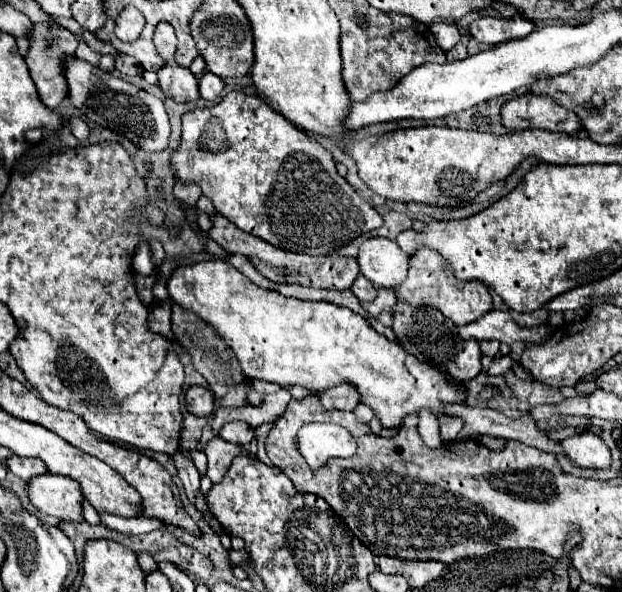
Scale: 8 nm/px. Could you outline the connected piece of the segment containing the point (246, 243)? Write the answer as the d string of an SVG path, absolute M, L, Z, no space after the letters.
M215 215L211 217L211 231L209 237L213 241L217 241L223 249L231 251L231 253L239 253L245 255L253 267L267 277L271 283L287 283L287 285L303 285L303 287L315 287L315 289L331 289L331 291L345 291L353 285L353 281L359 277L359 267L357 267L357 259L353 257L341 257L341 255L299 255L299 253L289 253L289 251L281 251L279 247L273 247L269 243L265 243L259 237L253 237L245 231L241 231L237 225L233 225L229 219L225 219L223 215Z

